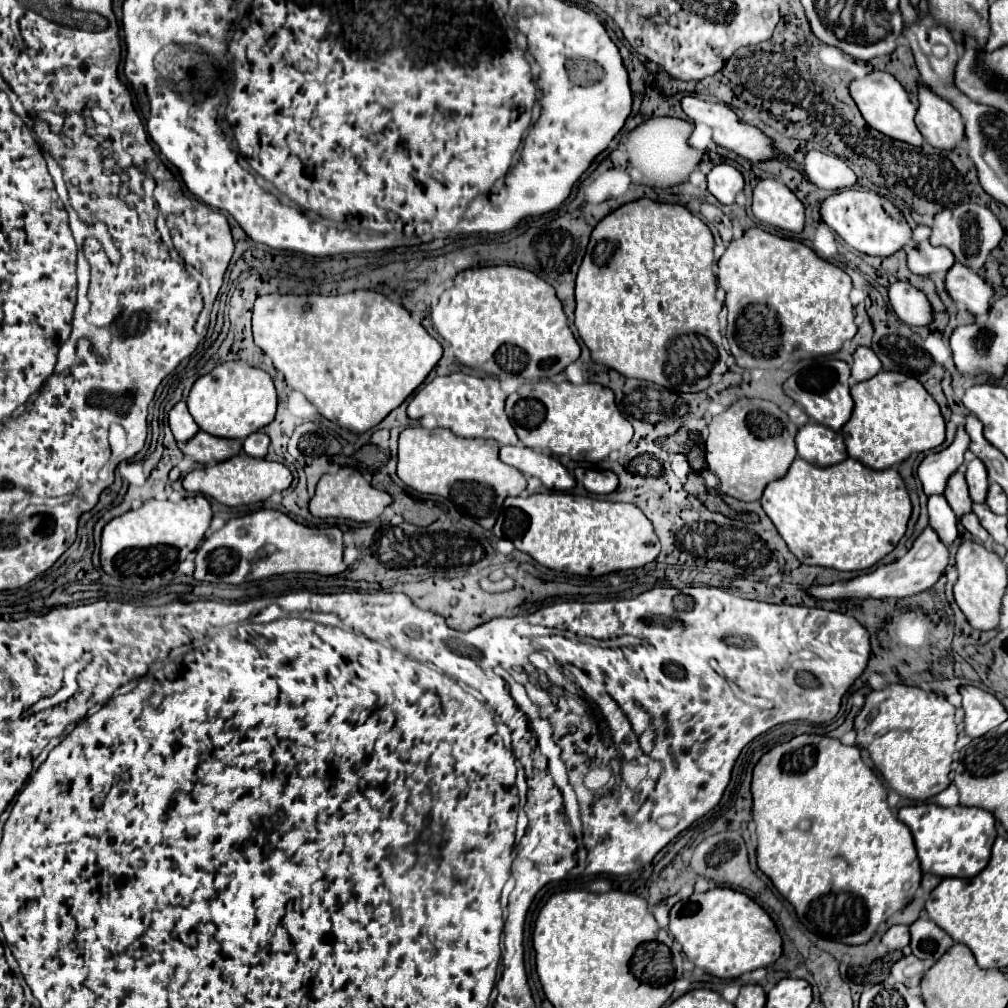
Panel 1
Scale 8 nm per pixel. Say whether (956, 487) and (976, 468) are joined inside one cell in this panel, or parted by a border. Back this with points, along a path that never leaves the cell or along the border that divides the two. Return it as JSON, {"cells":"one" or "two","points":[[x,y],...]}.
{"cells":"two","points":[[964,467],[965,478],[968,484],[970,497],[973,503]]}

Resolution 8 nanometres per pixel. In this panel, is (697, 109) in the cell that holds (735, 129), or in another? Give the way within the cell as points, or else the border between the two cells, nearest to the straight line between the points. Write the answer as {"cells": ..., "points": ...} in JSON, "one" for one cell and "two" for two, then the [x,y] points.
{"cells":"one","points":[[716,121]]}

